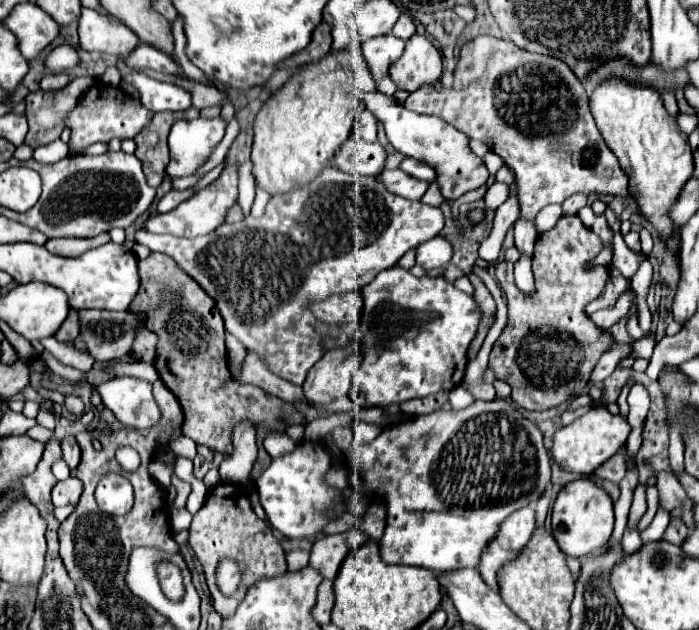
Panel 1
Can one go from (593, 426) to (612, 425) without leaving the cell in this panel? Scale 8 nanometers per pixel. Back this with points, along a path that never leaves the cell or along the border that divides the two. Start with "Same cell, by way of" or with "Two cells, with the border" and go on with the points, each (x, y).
Same cell, by way of (604, 429)

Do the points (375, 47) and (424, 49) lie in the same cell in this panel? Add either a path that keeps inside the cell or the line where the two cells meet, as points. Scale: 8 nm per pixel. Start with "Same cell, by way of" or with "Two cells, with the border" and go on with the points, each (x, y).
Two cells, with the border (397, 89), (394, 81), (390, 78), (389, 71), (390, 66), (403, 54), (405, 41)

